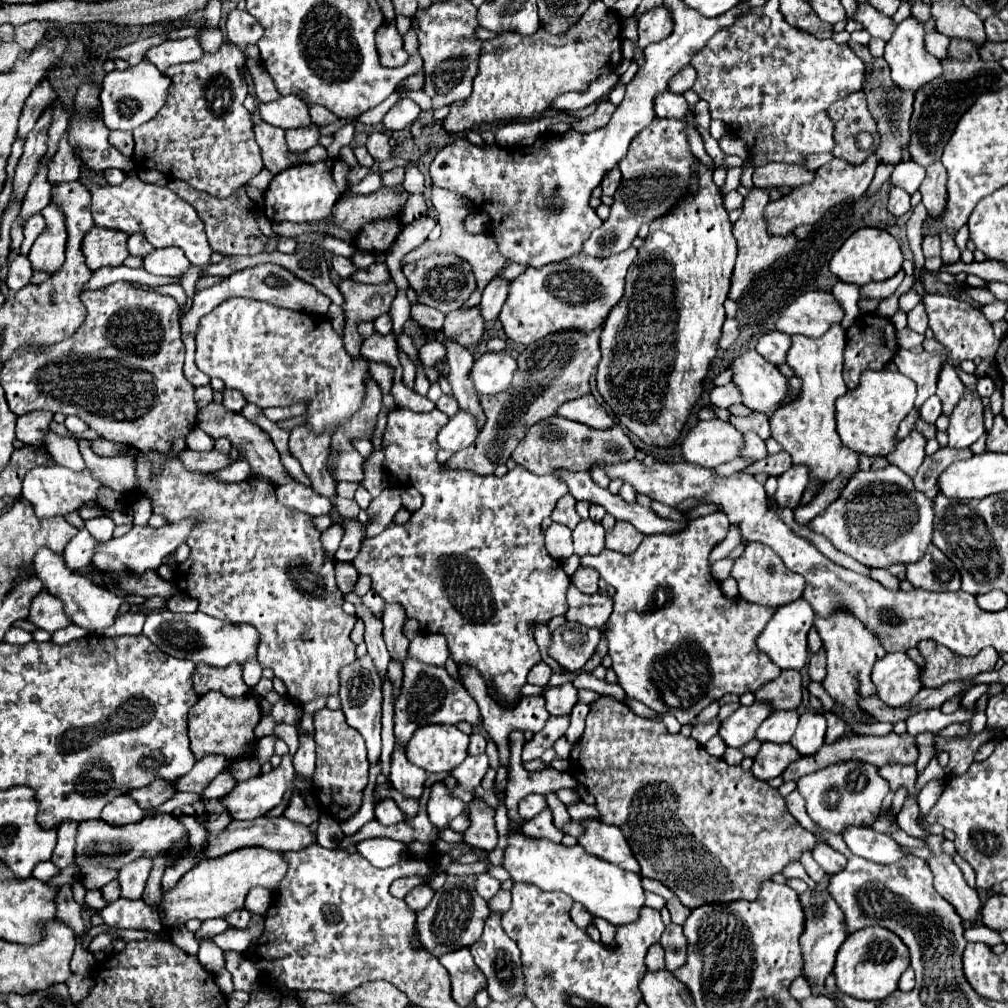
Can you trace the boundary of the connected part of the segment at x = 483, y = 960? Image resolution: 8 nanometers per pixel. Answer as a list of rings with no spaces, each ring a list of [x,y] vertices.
[[[491,914],[485,922],[485,930],[481,934],[481,940],[473,944],[471,954],[475,958],[475,964],[479,970],[487,976],[487,992],[489,998],[495,1002],[507,1002],[517,996],[525,996],[525,980],[523,980],[523,966],[519,958],[519,948],[509,936],[505,936],[505,930],[501,928],[501,914]]]

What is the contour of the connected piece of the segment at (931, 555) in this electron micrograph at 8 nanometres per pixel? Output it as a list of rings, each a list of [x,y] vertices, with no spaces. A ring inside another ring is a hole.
[[[933,544],[927,548],[925,556],[917,564],[907,566],[907,580],[915,588],[931,592],[961,590],[961,574],[957,572],[955,564]]]

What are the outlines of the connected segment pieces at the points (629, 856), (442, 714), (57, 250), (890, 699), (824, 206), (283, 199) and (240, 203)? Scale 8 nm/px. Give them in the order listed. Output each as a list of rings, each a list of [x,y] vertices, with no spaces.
[[[585,820],[585,834],[579,838],[579,844],[593,856],[617,864],[625,870],[641,874],[641,866],[635,860],[623,832],[617,826],[603,824],[599,820]]]
[[[411,656],[403,662],[403,686],[401,694],[395,702],[395,740],[399,744],[407,744],[411,734],[427,724],[457,724],[467,722],[471,726],[481,726],[483,716],[479,712],[477,702],[469,696],[469,692],[453,680],[445,668],[423,664]]]
[[[49,204],[41,214],[45,218],[45,230],[33,242],[29,260],[33,264],[33,270],[57,272],[65,262],[65,216],[57,204]]]
[[[903,652],[887,654],[873,666],[873,684],[885,704],[903,706],[921,690],[919,666]]]
[[[837,158],[827,162],[825,166],[821,166],[817,170],[815,178],[809,184],[805,184],[801,188],[793,188],[781,200],[767,204],[765,214],[767,214],[769,230],[773,234],[785,234],[785,232],[791,232],[793,228],[797,228],[801,224],[819,222],[835,206],[859,200],[865,194],[865,190],[869,188],[869,184],[875,176],[875,168],[877,168],[877,160],[867,160],[863,166],[851,166],[849,162],[837,160]]]
[[[327,158],[323,162],[317,164],[295,164],[293,168],[289,168],[289,172],[281,172],[281,176],[275,176],[269,184],[269,188],[265,190],[265,216],[269,222],[313,222],[313,220],[323,220],[331,214],[331,208],[335,206],[335,202],[341,198],[341,194],[347,188],[347,176],[349,168],[345,162],[341,162],[339,158]]]
[[[171,180],[167,184],[167,188],[171,192],[175,192],[177,196],[181,196],[185,202],[189,202],[197,210],[199,218],[205,224],[207,240],[209,240],[209,246],[213,248],[213,252],[219,252],[219,254],[225,254],[225,256],[235,256],[235,254],[253,256],[253,254],[265,252],[265,246],[267,246],[269,238],[263,236],[263,232],[257,226],[257,220],[255,220],[255,202],[247,196],[245,188],[239,188],[233,196],[229,196],[225,200],[213,198],[207,192],[199,192],[195,188],[191,188],[183,180]]]

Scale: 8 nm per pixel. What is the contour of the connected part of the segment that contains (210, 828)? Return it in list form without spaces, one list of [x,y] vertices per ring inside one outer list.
[[[223,810],[223,814],[219,814],[219,816],[209,814],[209,822],[205,824],[205,830],[207,830],[207,832],[221,832],[221,828],[225,828],[229,822],[231,822],[231,818],[229,818],[229,814],[227,814],[225,810]]]

